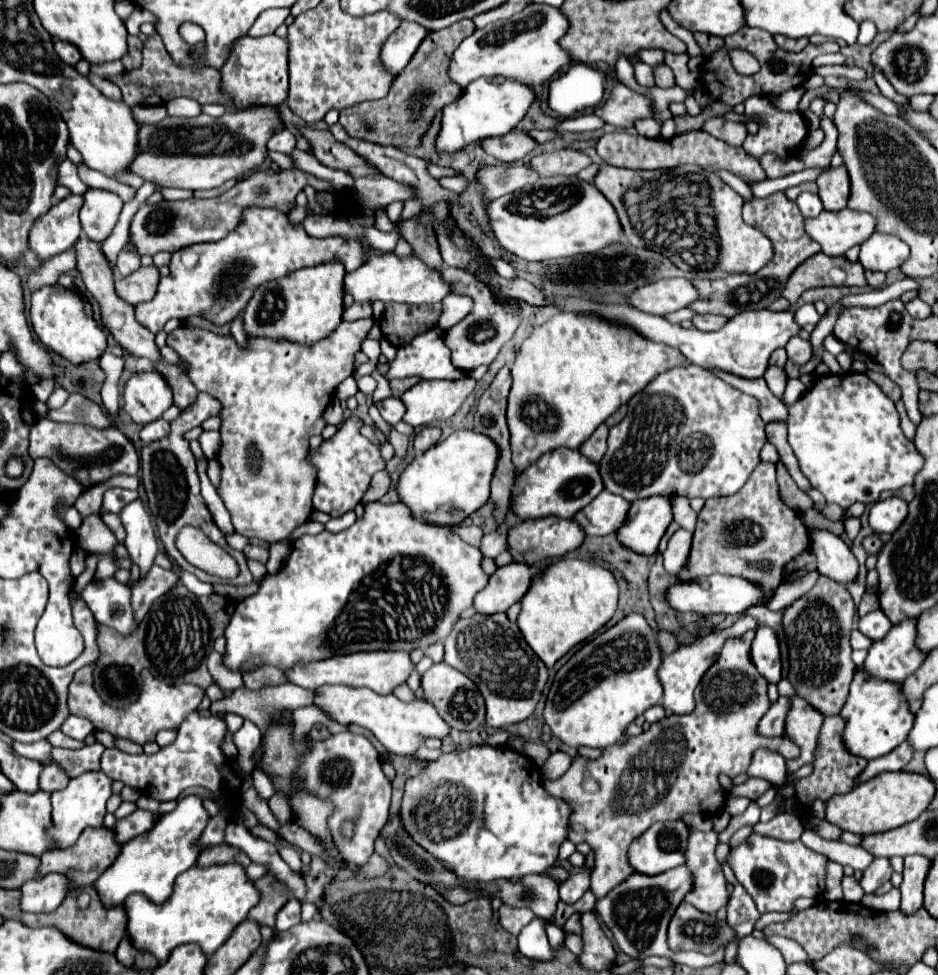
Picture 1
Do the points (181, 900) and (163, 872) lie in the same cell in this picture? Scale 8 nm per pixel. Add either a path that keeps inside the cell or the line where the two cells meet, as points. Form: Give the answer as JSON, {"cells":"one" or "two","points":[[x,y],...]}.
{"cells":"two","points":[[123,904],[128,895],[136,894],[137,892],[146,895],[154,903],[164,904],[166,899],[173,895],[177,878],[184,871],[196,865]]}

